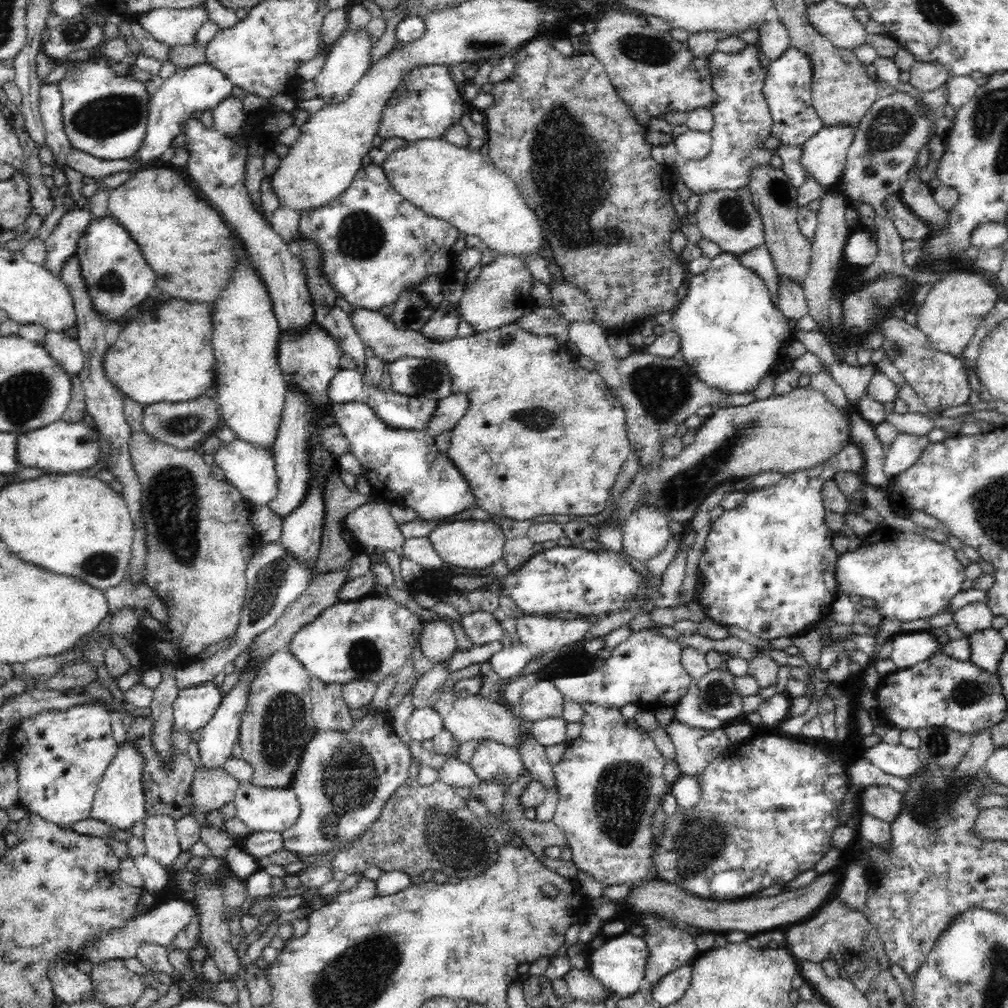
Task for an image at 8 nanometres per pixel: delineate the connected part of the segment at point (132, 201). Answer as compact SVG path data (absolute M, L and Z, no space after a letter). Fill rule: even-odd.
M168 166L131 172L129 179L122 186L110 192L108 212L138 243L146 263L156 272L158 276L156 288L162 288L162 290L156 290L157 292L166 290L172 296L176 296L176 299L207 302L211 305L212 301L220 296L220 290L224 288L224 284L228 284L228 272L232 272L232 266L236 264L236 247L234 247L232 231L224 223L222 215L208 204L209 202L198 198L198 194L186 184L182 176L168 170ZM166 272L172 274L174 278L162 280L160 276Z

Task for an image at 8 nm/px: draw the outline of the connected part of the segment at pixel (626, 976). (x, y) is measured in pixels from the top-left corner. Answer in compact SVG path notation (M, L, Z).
M630 932L609 937L600 948L586 953L586 961L592 976L595 976L610 992L619 998L632 996L638 990L645 976L649 950L647 942L641 936Z

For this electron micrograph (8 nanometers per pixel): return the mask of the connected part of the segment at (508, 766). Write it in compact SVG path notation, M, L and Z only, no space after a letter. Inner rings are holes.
M478 739L478 748L468 763L481 780L507 787L527 770L517 749L496 740Z

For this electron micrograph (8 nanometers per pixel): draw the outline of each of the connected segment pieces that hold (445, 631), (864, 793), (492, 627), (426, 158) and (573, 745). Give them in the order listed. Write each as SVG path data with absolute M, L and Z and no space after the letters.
M444 619L424 622L420 636L420 649L434 665L446 663L446 660L457 650L452 626Z
M870 785L858 793L858 804L864 812L883 822L894 822L902 812L903 796L889 786Z
M474 611L466 616L461 616L460 624L474 645L488 644L501 639L504 629L492 613Z
M424 139L408 142L402 148L396 148L394 152L388 153L387 159L381 164L384 174L388 177L389 184L408 202L421 208L428 216L434 216L440 220L446 220L451 223L454 228L460 231L462 236L472 234L478 236L482 240L482 244L490 250L494 250L497 256L519 256L524 259L528 254L540 254L542 246L544 246L545 234L541 222L537 219L536 213L526 204L520 195L517 185L508 178L507 173L500 170L487 156L481 154L480 151L470 150L468 147L460 147L459 145L450 144L446 140L440 139Z
M590 704L586 706L586 716L582 720L582 734L567 744L567 749L561 760L554 764L553 774L556 775L559 802L553 820L556 826L564 832L571 847L571 860L584 870L592 874L602 886L608 885L608 876L626 874L628 880L650 880L652 876L652 816L662 802L662 796L668 788L662 776L664 768L663 754L656 748L655 741L648 732L628 730L626 720L620 709L604 704Z

